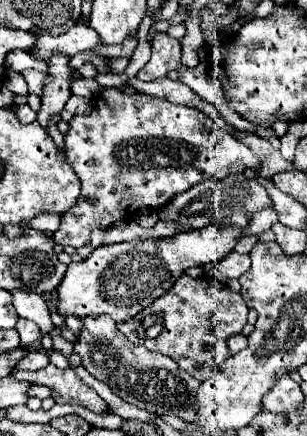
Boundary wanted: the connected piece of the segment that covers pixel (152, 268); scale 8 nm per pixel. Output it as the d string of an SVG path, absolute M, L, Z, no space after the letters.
M235 214L227 220L211 222L201 230L181 232L171 238L135 238L131 242L97 246L85 260L71 262L67 266L65 278L57 288L57 314L63 318L107 314L117 324L123 324L163 296L187 268L219 262L225 254L229 254L247 222L249 216Z

